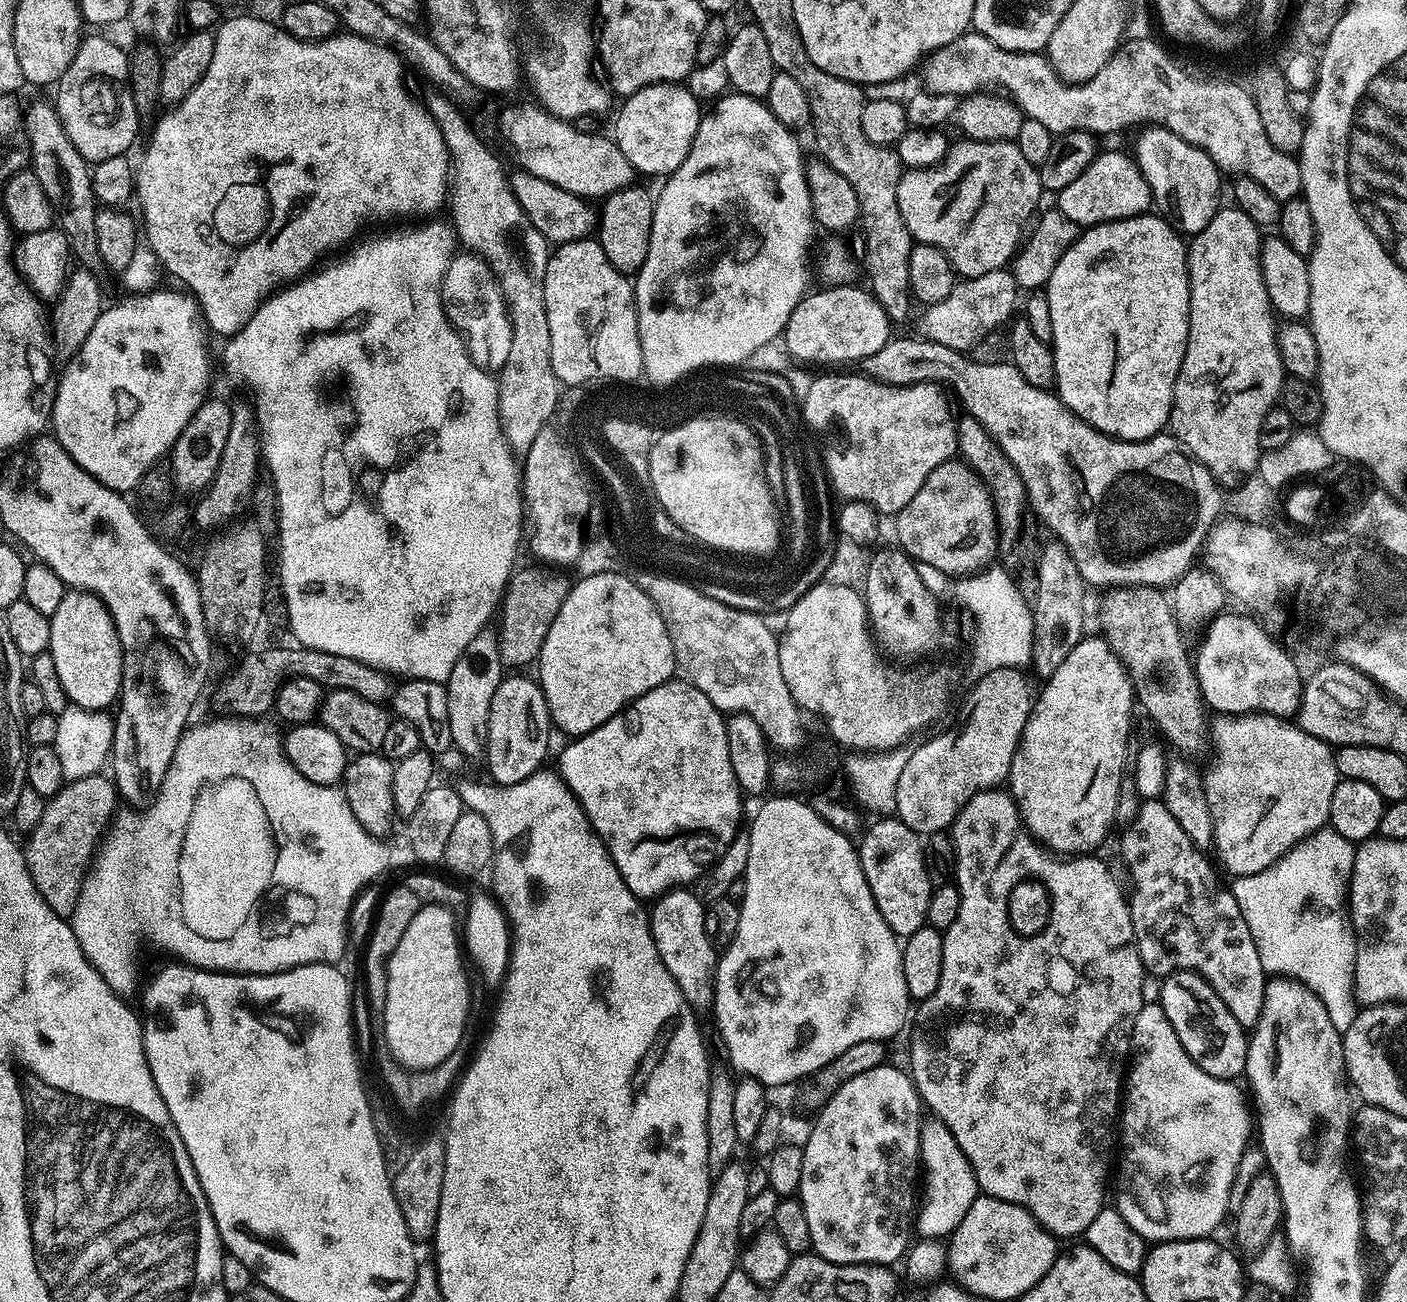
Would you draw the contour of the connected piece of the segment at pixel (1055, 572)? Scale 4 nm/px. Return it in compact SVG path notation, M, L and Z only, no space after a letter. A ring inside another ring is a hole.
M1051 542L1042 552L1036 574L1036 594L1032 596L1034 618L1034 648L1031 669L1040 680L1053 676L1077 642L1084 637L1084 591L1086 585L1074 560L1064 545Z

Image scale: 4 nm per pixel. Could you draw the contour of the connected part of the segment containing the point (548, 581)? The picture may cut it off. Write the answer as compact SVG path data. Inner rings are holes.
M513 571L498 609L500 661L512 670L527 669L524 668L527 664L535 665L539 661L542 642L546 642L546 633L550 631L570 587L569 581L560 576L520 571Z

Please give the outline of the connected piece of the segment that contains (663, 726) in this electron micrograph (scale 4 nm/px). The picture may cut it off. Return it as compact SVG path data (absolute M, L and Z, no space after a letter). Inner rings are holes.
M673 678L667 680L662 686L656 686L654 690L642 694L633 704L628 705L624 711L610 718L602 726L568 742L568 745L560 752L558 775L565 786L578 798L590 826L606 846L614 866L618 866L618 874L622 874L622 882L626 882L631 892L644 902L659 898L673 888L688 886L699 880L700 875L721 856L726 846L730 846L730 842L742 828L740 824L742 793L738 786L738 778L734 778L734 766L730 766L730 746L726 742L725 713L716 709L714 703L710 702L710 698L702 694L702 690L698 690L684 678Z

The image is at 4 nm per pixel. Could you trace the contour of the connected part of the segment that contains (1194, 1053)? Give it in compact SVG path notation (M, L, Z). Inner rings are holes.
M1191 970L1172 972L1163 977L1161 984L1164 985L1160 988L1158 1002L1162 1010L1166 1010L1166 1018L1170 1026L1174 1026L1174 1034L1178 1034L1178 1042L1182 1042L1186 1054L1190 1054L1194 1063L1214 1078L1235 1081L1243 1077L1249 1037L1238 1018L1230 1014L1226 1002L1222 1002L1216 991Z

